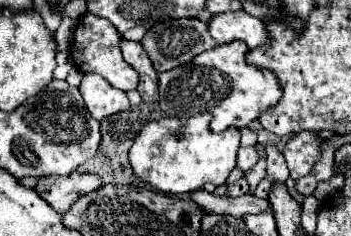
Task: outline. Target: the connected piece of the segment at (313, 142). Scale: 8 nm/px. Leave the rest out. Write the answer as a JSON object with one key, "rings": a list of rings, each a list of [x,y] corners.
{"rings":[[[299,132],[283,146],[283,156],[291,170],[291,178],[297,180],[309,174],[315,160],[321,156],[321,144],[323,140],[317,134]]]}

